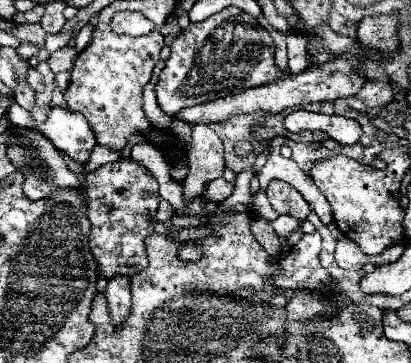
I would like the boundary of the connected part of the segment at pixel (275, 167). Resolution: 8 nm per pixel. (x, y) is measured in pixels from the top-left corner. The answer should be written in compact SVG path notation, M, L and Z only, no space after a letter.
M275 138L271 142L271 156L269 156L267 164L261 168L259 176L257 176L261 190L267 190L267 184L275 178L283 180L283 182L291 184L295 190L299 190L299 194L307 200L311 210L317 212L317 216L321 218L323 224L331 224L333 222L333 212L331 212L329 202L319 192L319 188L313 184L309 174L305 174L293 160L287 160L279 154L279 144L285 144L285 140Z

